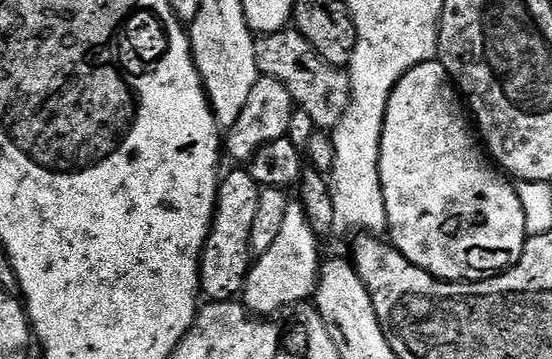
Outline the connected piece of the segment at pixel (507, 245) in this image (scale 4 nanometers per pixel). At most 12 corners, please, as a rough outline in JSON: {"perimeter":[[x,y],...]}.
{"perimeter":[[442,63],[394,87],[389,242],[437,279],[513,267],[515,184]]}

